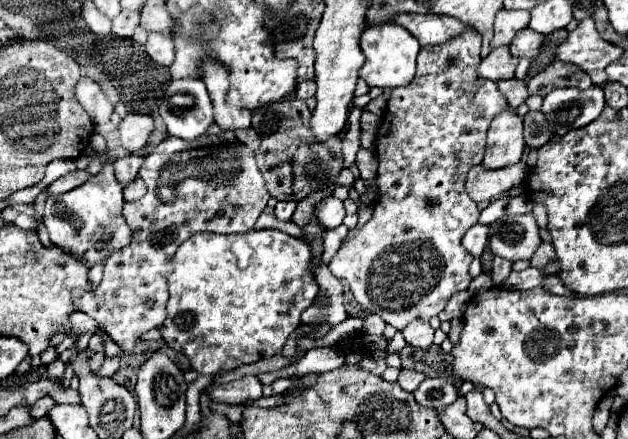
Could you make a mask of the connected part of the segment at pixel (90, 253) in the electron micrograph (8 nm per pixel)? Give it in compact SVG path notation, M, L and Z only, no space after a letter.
M106 163L104 169L84 185L60 195L50 195L44 205L44 225L54 245L80 255L88 267L94 267L100 259L106 259L112 251L130 243L132 231L122 217L122 205L122 187L116 183L112 163Z

